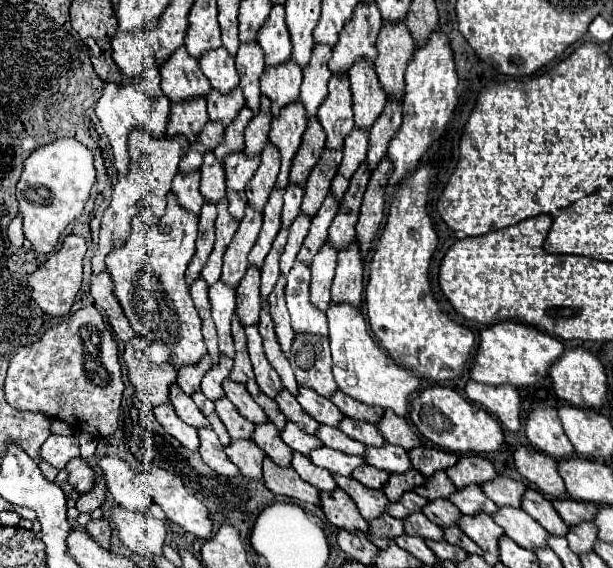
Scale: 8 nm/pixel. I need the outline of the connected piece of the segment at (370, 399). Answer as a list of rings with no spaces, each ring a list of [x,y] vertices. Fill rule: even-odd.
[[[340,303],[330,305],[326,315],[330,327],[328,339],[332,349],[332,369],[338,389],[356,401],[362,401],[366,405],[378,405],[382,409],[392,409],[396,415],[406,417],[408,403],[420,389],[420,379],[412,371],[398,367],[388,357],[388,353],[382,347],[378,347],[360,311],[356,311],[346,303]]]

